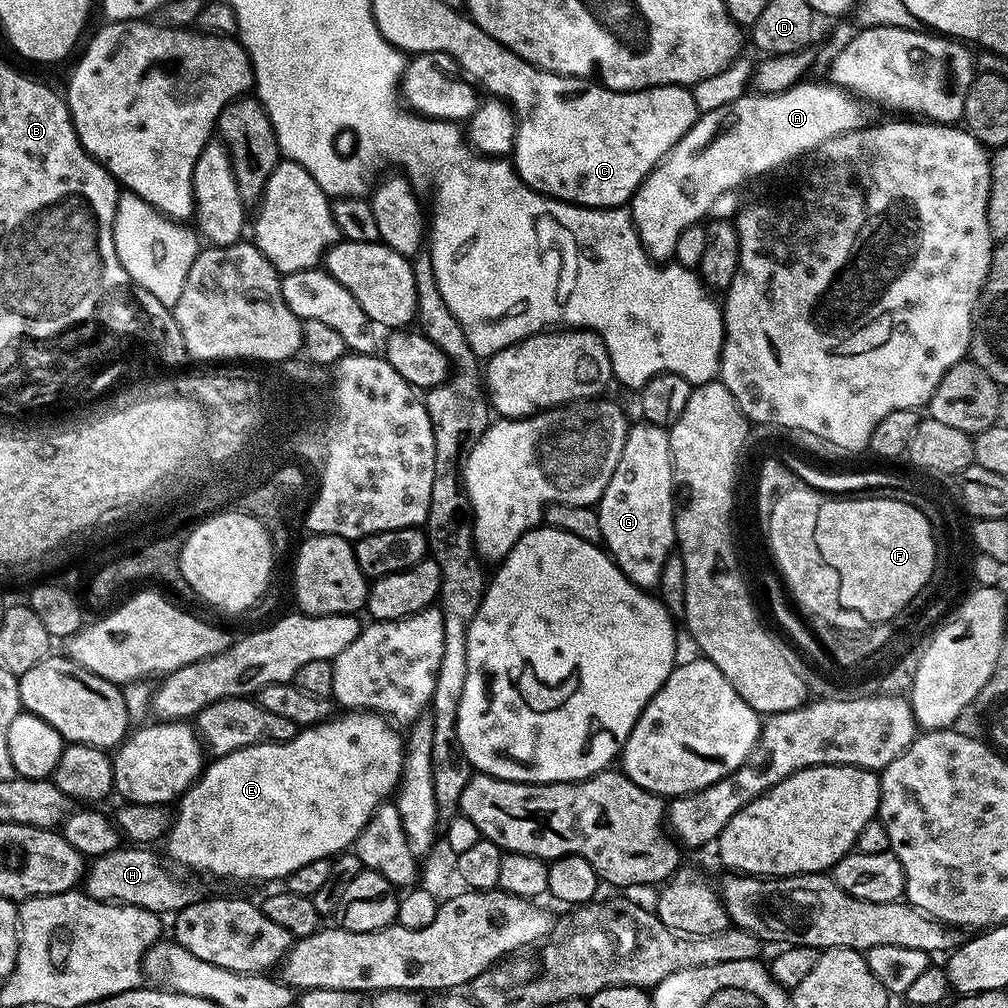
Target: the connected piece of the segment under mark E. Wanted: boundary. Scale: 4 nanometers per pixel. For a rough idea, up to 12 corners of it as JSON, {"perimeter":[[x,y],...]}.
{"perimeter":[[348,710],[215,757],[173,865],[283,881],[351,849],[406,740]]}

